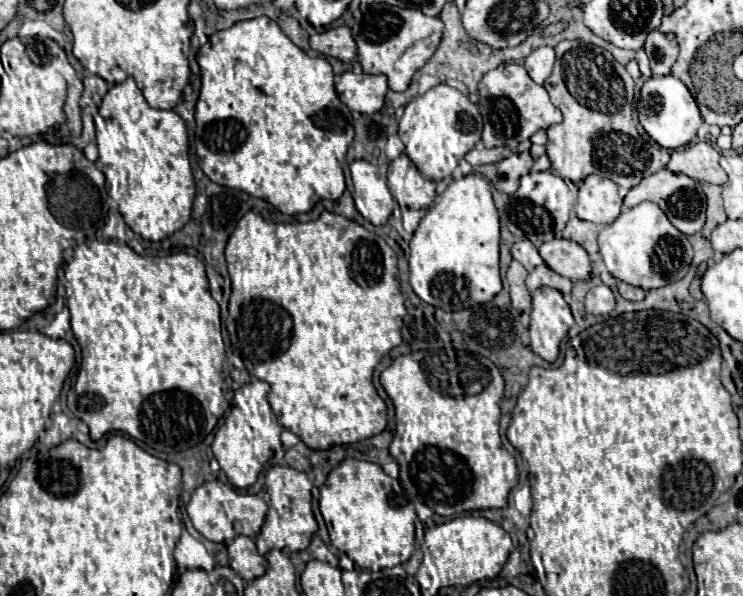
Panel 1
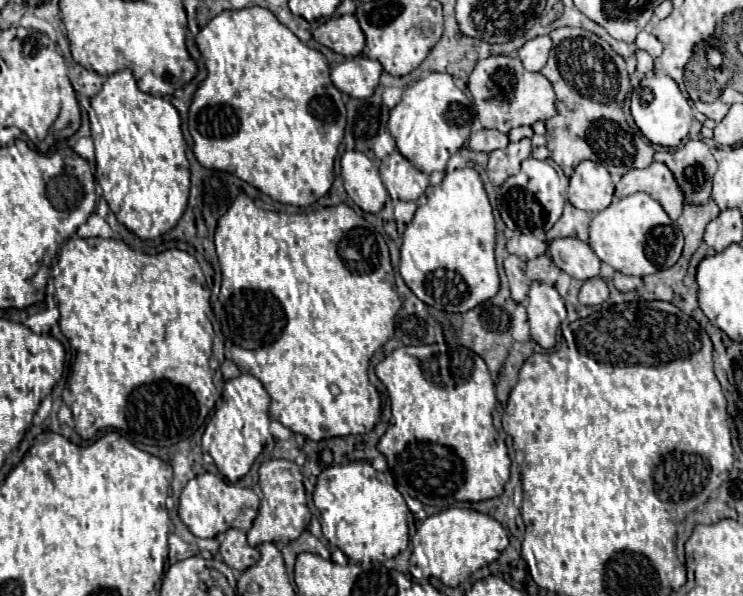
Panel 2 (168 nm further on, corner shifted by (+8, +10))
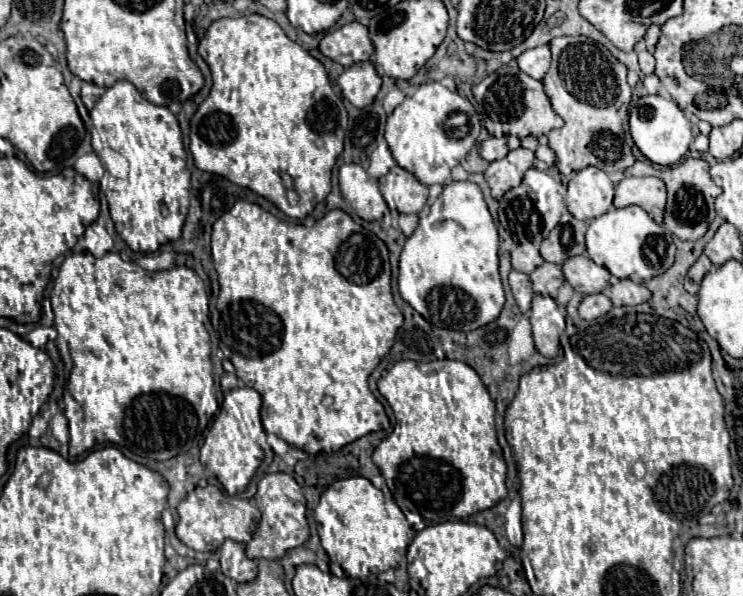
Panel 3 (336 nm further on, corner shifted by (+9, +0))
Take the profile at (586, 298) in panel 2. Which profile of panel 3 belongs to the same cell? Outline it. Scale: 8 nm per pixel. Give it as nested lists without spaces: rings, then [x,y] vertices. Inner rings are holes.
[[[599,292],[599,294],[589,294],[589,296],[583,296],[581,304],[579,304],[579,316],[583,320],[595,320],[603,314],[607,314],[611,310],[611,300],[607,298],[607,294]]]

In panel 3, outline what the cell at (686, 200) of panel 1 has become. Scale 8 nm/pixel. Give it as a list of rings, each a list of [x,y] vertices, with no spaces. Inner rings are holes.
[[[641,176],[641,178],[623,178],[615,190],[615,206],[623,208],[629,204],[641,206],[657,224],[663,224],[667,202],[667,190],[661,178]]]

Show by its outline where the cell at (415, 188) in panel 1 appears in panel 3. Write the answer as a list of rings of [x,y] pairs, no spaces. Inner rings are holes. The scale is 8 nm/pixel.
[[[393,166],[389,174],[379,178],[379,188],[387,204],[403,214],[417,214],[427,202],[427,186],[401,166]]]

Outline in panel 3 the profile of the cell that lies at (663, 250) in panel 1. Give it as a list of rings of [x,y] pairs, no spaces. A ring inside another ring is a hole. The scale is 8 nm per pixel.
[[[625,206],[613,208],[607,214],[595,218],[587,228],[587,254],[589,258],[605,266],[615,278],[629,278],[633,282],[647,282],[663,272],[667,272],[675,262],[675,242],[673,234],[657,224],[643,208]]]

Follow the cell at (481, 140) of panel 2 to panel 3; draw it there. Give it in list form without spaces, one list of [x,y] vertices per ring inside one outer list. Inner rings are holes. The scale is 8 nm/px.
[[[487,138],[479,144],[479,156],[493,162],[493,160],[499,160],[503,156],[507,156],[511,150],[519,148],[519,140],[517,138]]]

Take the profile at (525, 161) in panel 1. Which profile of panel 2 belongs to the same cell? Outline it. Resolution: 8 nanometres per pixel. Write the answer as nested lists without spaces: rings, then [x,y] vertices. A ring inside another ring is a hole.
[[[522,138],[520,142],[510,142],[502,150],[490,152],[490,162],[486,168],[486,174],[494,186],[500,186],[520,170],[520,162],[526,160],[532,154],[532,146],[528,138]]]

